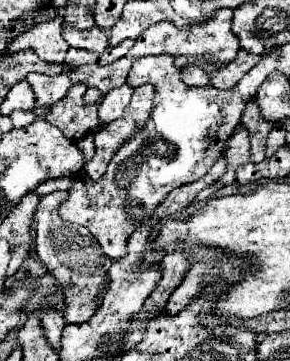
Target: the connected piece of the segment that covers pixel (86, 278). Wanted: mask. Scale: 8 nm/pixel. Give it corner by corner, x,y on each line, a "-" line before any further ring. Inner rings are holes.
50,192
46,194
36,210
36,254
40,262
46,266
48,274
52,274
64,288
64,318
68,324
82,324
90,320
100,308
100,294
106,288
108,274
108,256
102,252
98,242
86,244
86,236
78,234
50,234
50,222
56,222
58,206
68,198
68,192

